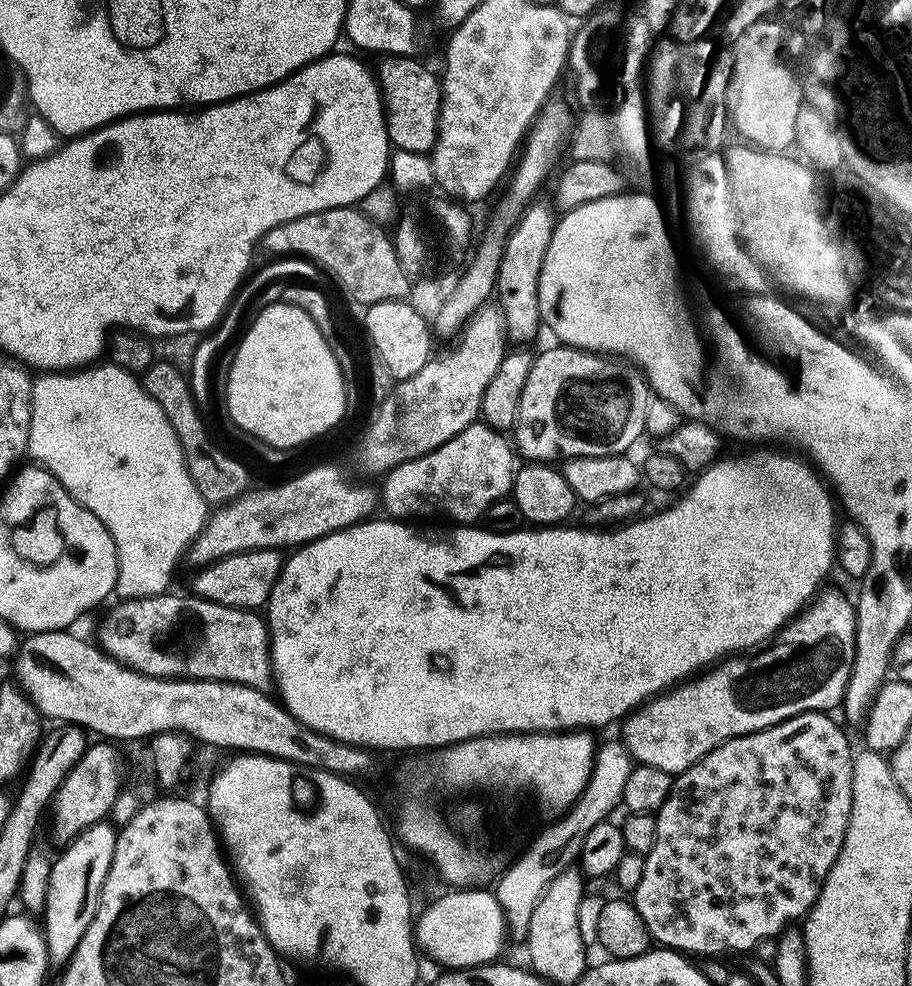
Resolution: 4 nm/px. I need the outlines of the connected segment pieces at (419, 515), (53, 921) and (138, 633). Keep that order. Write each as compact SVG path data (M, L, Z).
M477 422L446 446L406 462L383 477L383 511L397 522L453 520L456 526L479 525L493 504L511 497L518 471L516 460L517 453L507 435Z
M103 822L86 829L76 840L55 857L53 873L50 874L49 890L42 911L42 931L48 939L48 959L53 965L67 965L78 950L90 922L98 914L102 890L114 862L114 850L118 832L111 823Z
M197 594L172 595L117 603L117 608L100 624L99 647L125 668L159 680L191 680L199 677L201 680L241 684L259 692L273 691L272 638L265 617L259 611L227 608Z

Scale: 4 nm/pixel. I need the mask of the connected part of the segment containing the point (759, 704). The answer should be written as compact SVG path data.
M821 591L815 603L805 608L775 640L751 658L729 659L637 708L623 721L622 743L637 765L653 767L673 778L678 777L726 742L765 732L767 728L785 724L787 720L807 712L831 713L832 708L839 709L850 686L855 661L856 604L840 592Z

